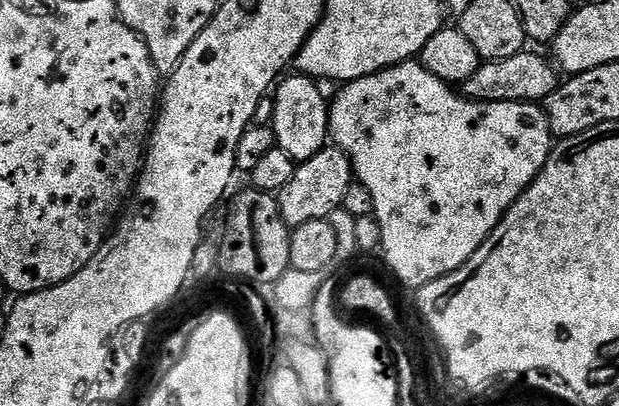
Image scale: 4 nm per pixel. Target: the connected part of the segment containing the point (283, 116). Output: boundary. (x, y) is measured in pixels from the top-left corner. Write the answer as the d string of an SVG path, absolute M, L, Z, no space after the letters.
M283 76L273 90L274 114L268 121L274 130L275 146L288 151L288 155L292 155L292 159L297 163L312 159L316 151L327 148L330 135L330 106L328 98L320 95L320 87L315 78L290 76Z

